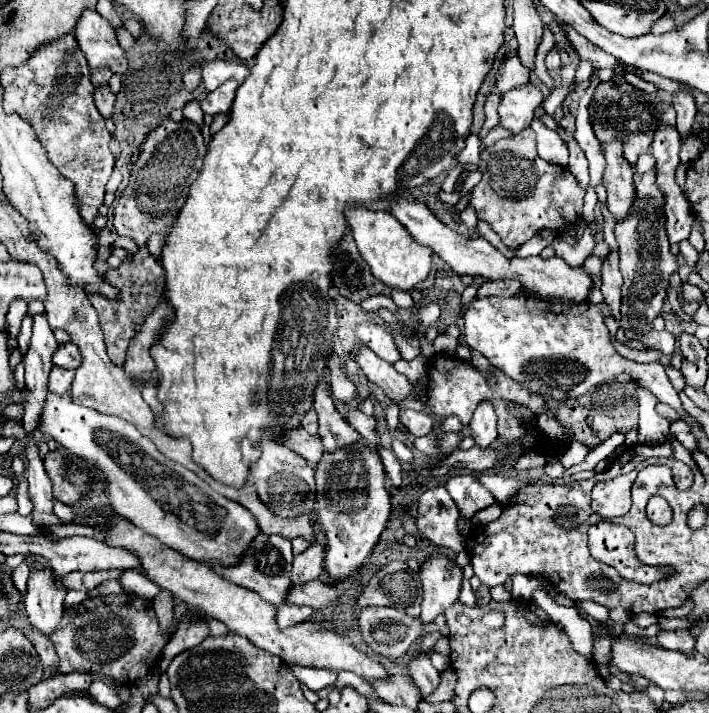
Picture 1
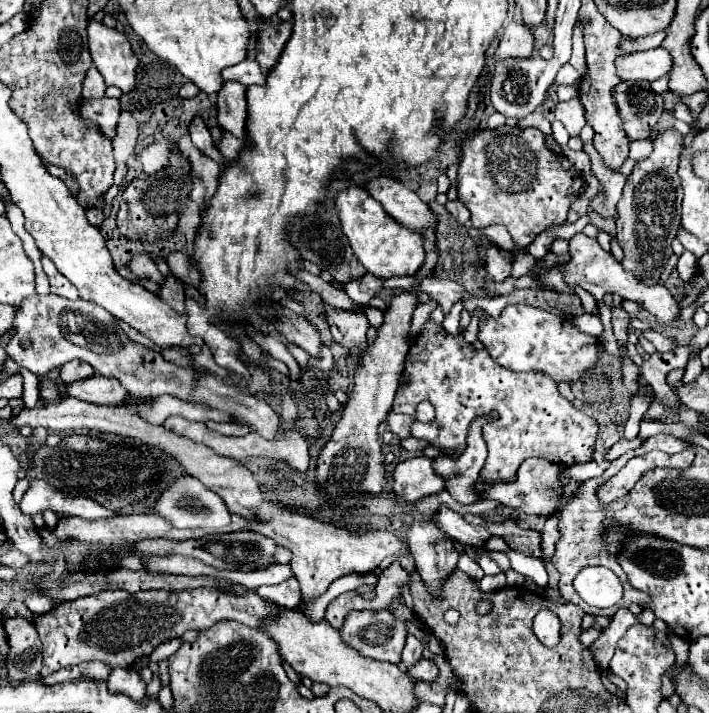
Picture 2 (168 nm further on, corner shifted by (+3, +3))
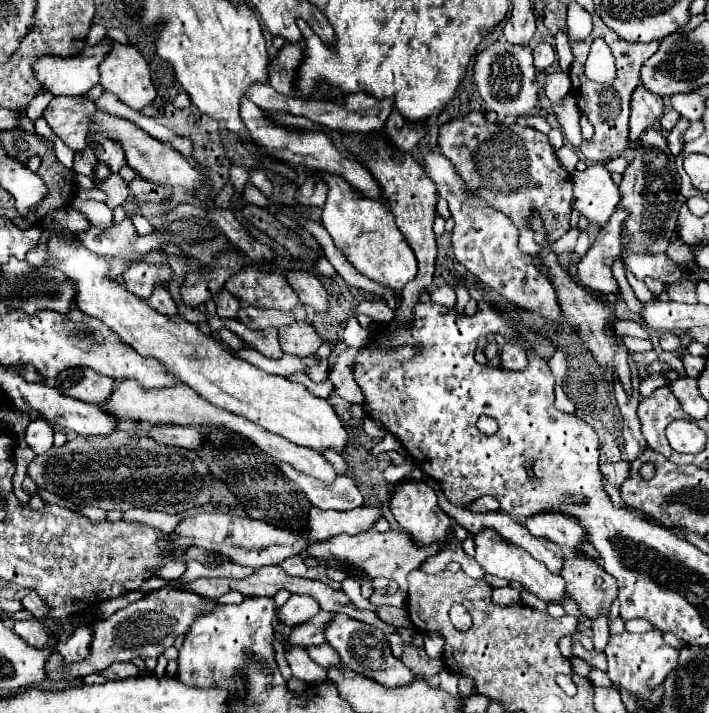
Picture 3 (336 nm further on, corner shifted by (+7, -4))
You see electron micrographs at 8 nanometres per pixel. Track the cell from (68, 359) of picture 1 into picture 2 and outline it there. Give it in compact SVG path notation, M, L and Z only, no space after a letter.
M70 361L70 363L66 363L62 369L60 369L60 379L62 379L62 383L74 383L74 381L82 381L82 379L86 379L86 377L92 377L96 371L92 369L92 365L88 365L88 363L84 363L84 361Z

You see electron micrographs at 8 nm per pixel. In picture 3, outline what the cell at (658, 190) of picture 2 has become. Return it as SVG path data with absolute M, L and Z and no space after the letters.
M650 128L634 142L634 160L624 172L620 192L622 200L618 206L628 212L628 218L622 224L622 244L636 254L666 254L670 234L676 226L678 208L684 204L684 198L678 192L674 156L658 130Z

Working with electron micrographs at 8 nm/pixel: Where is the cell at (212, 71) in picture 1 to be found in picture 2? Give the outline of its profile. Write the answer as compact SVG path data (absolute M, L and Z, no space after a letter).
M242 61L234 67L228 67L222 71L222 77L224 81L238 81L242 83L244 87L250 87L250 85L266 85L266 77L260 69L260 65L256 61Z

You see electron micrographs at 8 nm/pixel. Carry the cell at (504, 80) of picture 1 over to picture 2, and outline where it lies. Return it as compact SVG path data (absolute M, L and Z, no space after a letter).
M512 21L504 27L496 57L530 57L534 49L534 33L522 21Z

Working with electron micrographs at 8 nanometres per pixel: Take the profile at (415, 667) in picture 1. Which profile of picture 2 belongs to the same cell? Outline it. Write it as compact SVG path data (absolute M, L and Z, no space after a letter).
M408 634L405 647L401 654L401 661L404 665L412 665L416 663L418 659L422 657L422 643L418 639L414 639L414 636Z

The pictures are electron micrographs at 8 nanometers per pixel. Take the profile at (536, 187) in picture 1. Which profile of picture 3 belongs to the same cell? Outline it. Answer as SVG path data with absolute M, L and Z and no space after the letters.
M468 112L464 118L452 120L440 128L438 134L438 146L440 152L452 162L458 176L462 178L466 192L470 196L478 196L484 200L490 208L506 214L514 226L520 232L518 248L528 254L536 256L542 250L542 244L534 240L534 232L528 226L528 220L532 214L540 214L544 228L546 228L546 244L554 244L558 238L562 238L570 230L570 212L572 212L572 176L566 172L558 158L554 148L548 142L548 136L520 124L488 124L480 112Z

